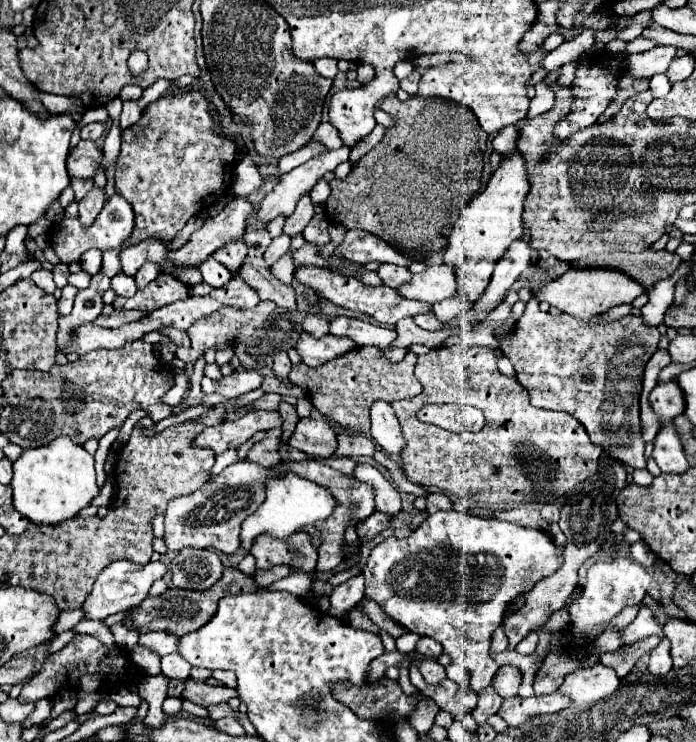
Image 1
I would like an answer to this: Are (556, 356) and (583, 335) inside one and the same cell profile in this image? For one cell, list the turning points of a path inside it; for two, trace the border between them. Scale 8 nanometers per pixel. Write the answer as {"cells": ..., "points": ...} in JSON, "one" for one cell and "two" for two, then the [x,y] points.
{"cells":"one","points":[[582,352]]}

